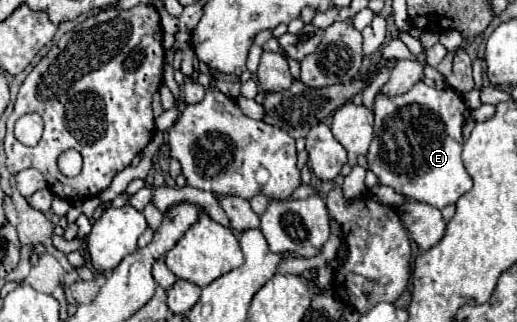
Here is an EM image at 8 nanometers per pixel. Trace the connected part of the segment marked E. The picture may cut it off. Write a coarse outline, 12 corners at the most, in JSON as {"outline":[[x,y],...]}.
{"outline":[[419,81],[375,97],[379,185],[443,209],[471,189],[469,109]]}

